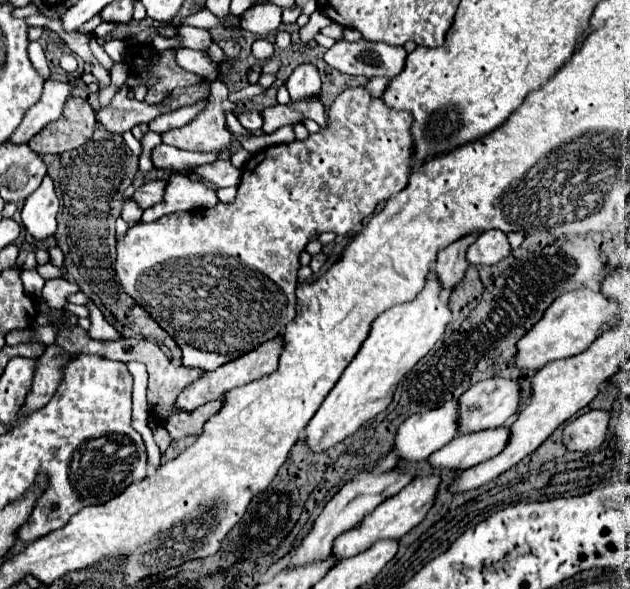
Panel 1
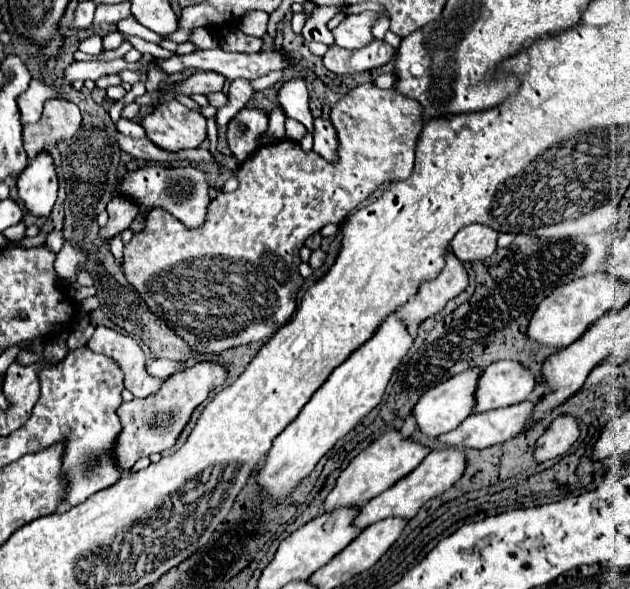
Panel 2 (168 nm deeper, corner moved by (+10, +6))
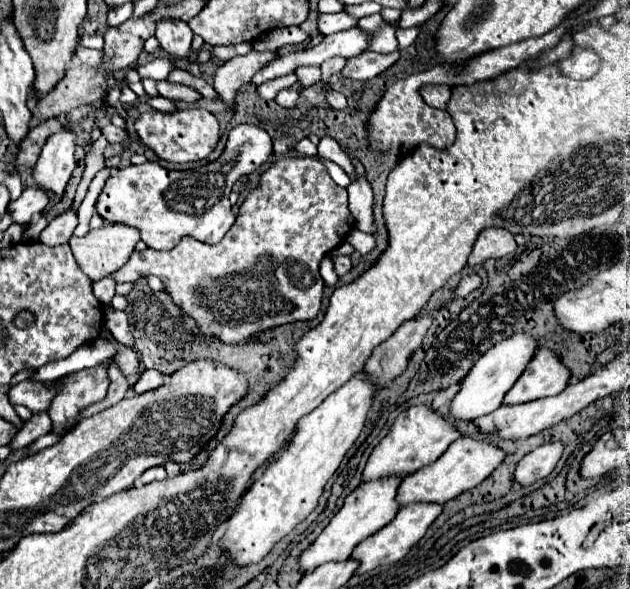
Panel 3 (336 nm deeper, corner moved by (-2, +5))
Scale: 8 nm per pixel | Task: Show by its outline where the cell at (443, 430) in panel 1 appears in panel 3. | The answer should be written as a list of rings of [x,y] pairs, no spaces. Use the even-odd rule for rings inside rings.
[[[520,331],[508,339],[502,339],[500,343],[496,343],[496,347],[490,347],[478,359],[478,363],[470,369],[470,373],[464,377],[462,389],[456,393],[456,397],[452,401],[452,409],[450,409],[452,421],[454,423],[472,421],[472,419],[478,419],[478,417],[488,415],[494,409],[498,409],[502,405],[506,391],[510,391],[510,387],[516,383],[516,379],[524,373],[524,367],[528,365],[528,361],[532,359],[534,353],[536,353],[536,339],[532,339],[532,335],[524,335],[524,331]]]

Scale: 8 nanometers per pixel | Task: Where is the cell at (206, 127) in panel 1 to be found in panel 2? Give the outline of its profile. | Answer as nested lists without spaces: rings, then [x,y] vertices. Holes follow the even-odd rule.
[[[176,100],[154,108],[140,124],[156,146],[172,152],[198,148],[206,140],[206,118],[182,104],[176,104]]]

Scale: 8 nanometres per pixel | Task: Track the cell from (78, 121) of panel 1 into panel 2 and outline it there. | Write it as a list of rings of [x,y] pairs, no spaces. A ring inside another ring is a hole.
[[[50,98],[44,104],[42,118],[36,124],[26,124],[22,132],[28,158],[34,158],[42,150],[52,148],[58,142],[70,140],[82,122],[82,114],[76,104],[64,98]]]

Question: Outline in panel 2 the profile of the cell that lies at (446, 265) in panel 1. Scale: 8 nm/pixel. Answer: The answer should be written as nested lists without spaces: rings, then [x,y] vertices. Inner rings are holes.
[[[446,250],[444,270],[436,278],[424,280],[414,300],[406,302],[398,310],[398,314],[408,326],[418,326],[428,316],[440,312],[446,306],[446,302],[456,298],[466,286],[468,286],[468,274],[464,264],[450,250]]]

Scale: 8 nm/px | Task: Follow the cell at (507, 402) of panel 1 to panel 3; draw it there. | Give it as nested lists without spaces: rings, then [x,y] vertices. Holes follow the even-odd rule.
[[[542,347],[536,351],[534,359],[528,363],[526,371],[520,375],[514,387],[506,393],[504,403],[516,405],[540,397],[558,395],[560,391],[564,391],[568,381],[570,381],[570,369],[562,363],[562,359],[556,359],[554,351]]]

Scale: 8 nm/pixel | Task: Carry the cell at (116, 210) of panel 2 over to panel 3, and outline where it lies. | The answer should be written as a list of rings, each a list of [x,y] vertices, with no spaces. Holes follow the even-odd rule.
[[[106,223],[100,229],[92,229],[86,237],[72,237],[72,253],[78,267],[95,282],[118,271],[132,255],[140,235],[126,225]]]

